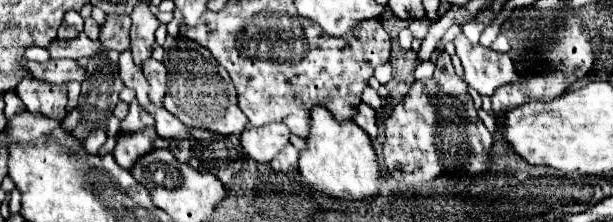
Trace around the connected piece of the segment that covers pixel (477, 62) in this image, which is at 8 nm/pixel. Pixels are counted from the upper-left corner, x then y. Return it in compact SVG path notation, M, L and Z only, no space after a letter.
M459 34L453 44L465 68L465 82L479 94L493 96L499 86L521 82L521 76L517 76L515 64L507 52L499 54L481 44L471 44L465 34Z

